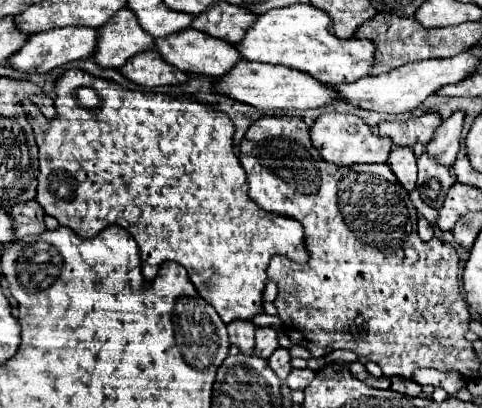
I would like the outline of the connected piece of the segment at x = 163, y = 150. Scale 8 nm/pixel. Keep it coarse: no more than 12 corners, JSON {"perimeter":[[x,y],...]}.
{"perimeter":[[83,70],[27,110],[37,202],[125,228],[225,324],[303,226],[247,196],[227,114]]}

